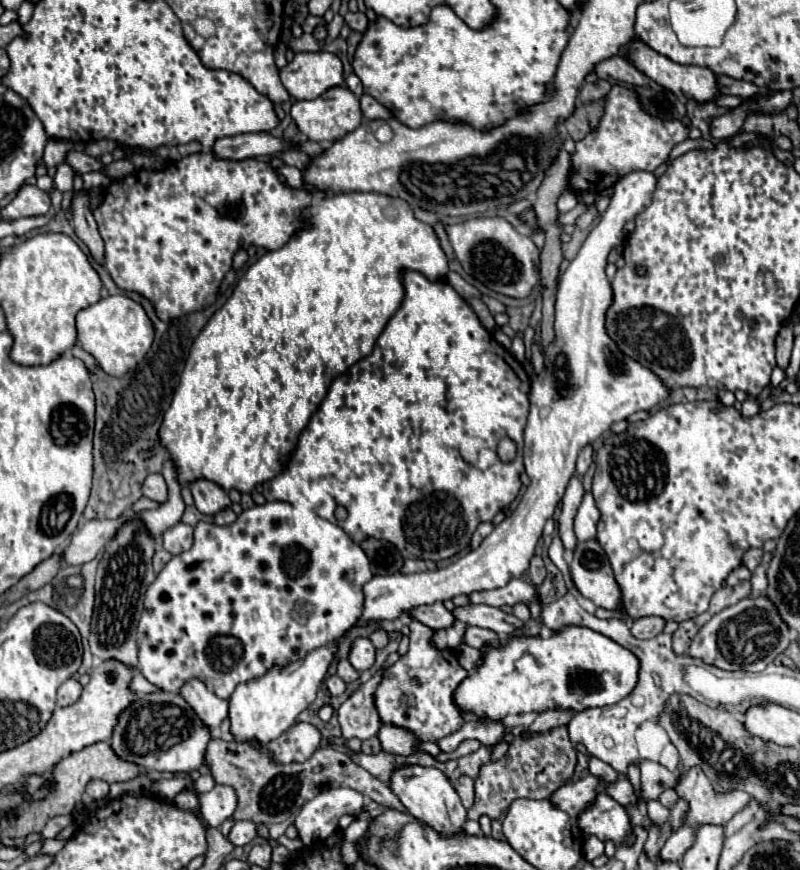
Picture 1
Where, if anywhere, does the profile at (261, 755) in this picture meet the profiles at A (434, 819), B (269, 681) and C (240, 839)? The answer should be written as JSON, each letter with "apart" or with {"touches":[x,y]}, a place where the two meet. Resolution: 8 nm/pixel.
{"A":{"touches":[397,797]},"B":{"touches":[241,742]},"C":{"touches":[247,820]}}

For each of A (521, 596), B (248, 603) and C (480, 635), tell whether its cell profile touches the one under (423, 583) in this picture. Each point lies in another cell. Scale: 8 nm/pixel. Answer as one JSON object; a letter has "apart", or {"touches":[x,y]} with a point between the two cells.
{"A":{"touches":[498,587]},"B":{"touches":[363,598]},"C":"apart"}

